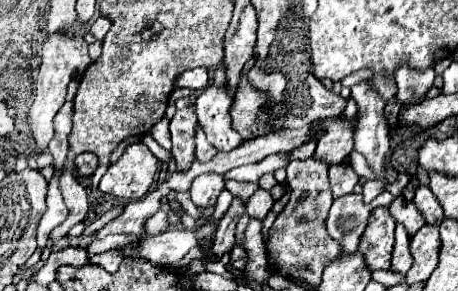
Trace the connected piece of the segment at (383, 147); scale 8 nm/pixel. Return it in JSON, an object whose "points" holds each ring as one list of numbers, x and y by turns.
{"points":[[360,82,356,86,352,86,352,98,358,104,358,126,354,130,354,150,364,154,364,158,368,160,368,166,372,168,372,172,376,174,374,180,366,180,364,184,364,202,370,204,378,194,384,192,384,188,388,186,388,174,386,174,386,156,390,152,390,136,388,136,388,124,382,116,382,110,386,106,386,102,382,98,378,98,376,90,368,84,368,82]]}

